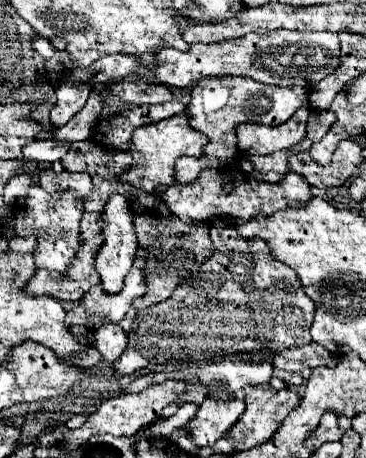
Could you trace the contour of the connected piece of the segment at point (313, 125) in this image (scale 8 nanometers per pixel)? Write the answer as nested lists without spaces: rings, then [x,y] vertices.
[[[311,109],[309,112],[309,117],[307,121],[307,149],[303,149],[303,151],[310,150],[315,141],[321,141],[323,139],[323,135],[329,131],[329,127],[331,127],[331,123],[335,121],[335,115],[331,113],[331,111],[321,111],[321,109]]]

